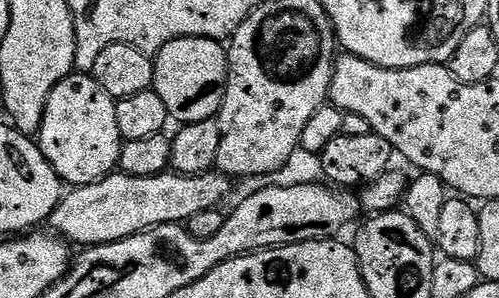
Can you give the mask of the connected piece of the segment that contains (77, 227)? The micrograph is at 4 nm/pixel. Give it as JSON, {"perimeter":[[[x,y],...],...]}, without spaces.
{"perimeter":[[[118,170],[100,182],[71,187],[51,214],[48,224],[74,246],[111,244],[161,224],[182,224],[190,220],[192,214],[200,214],[200,210],[222,206],[230,196],[230,184],[231,177],[217,170],[201,172],[198,176],[180,176],[167,170],[148,178],[126,176]]]}

